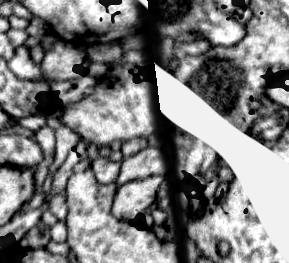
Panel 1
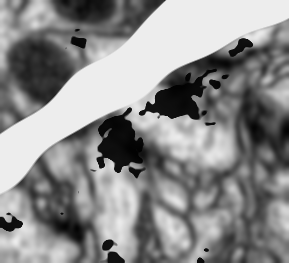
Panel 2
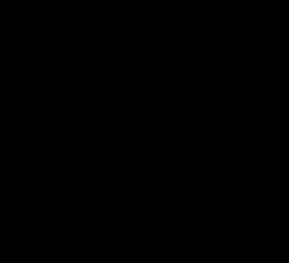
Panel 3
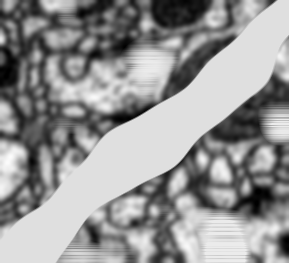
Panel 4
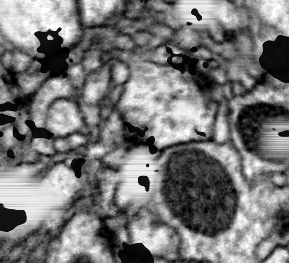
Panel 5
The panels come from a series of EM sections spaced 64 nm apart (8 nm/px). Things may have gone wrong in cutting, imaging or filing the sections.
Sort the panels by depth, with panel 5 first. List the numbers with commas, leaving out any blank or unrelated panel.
5, 4, 2, 1

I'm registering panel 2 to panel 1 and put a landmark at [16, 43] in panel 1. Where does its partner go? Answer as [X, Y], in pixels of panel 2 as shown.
[277, 64]

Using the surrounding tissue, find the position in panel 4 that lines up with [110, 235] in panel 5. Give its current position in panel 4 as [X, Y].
[256, 195]

